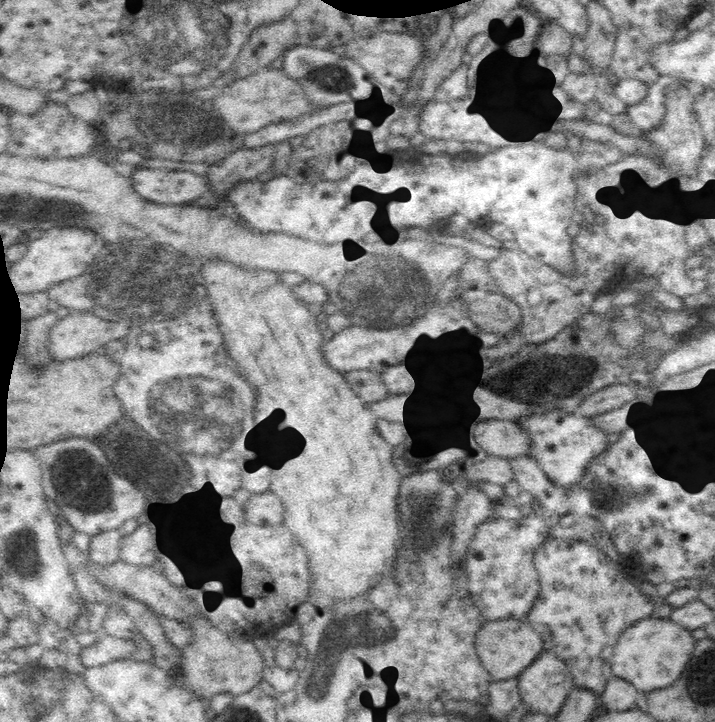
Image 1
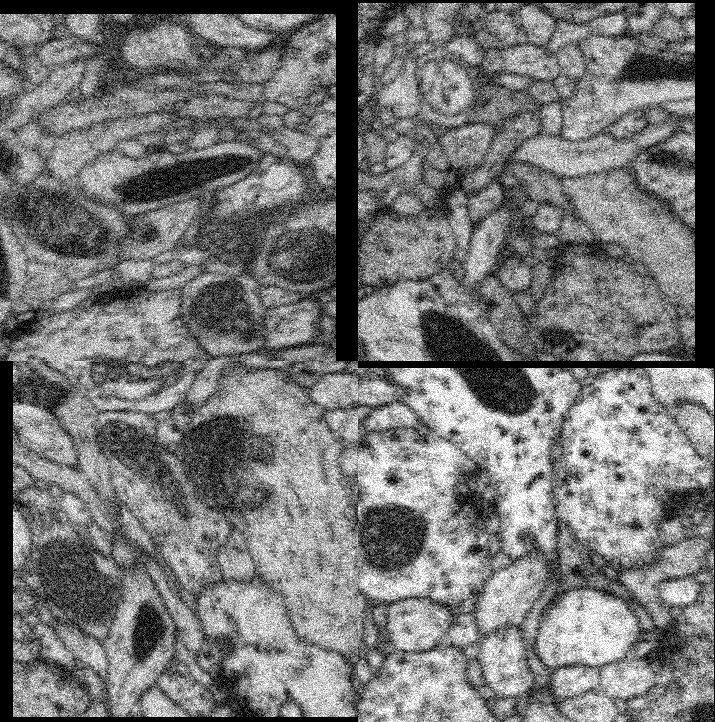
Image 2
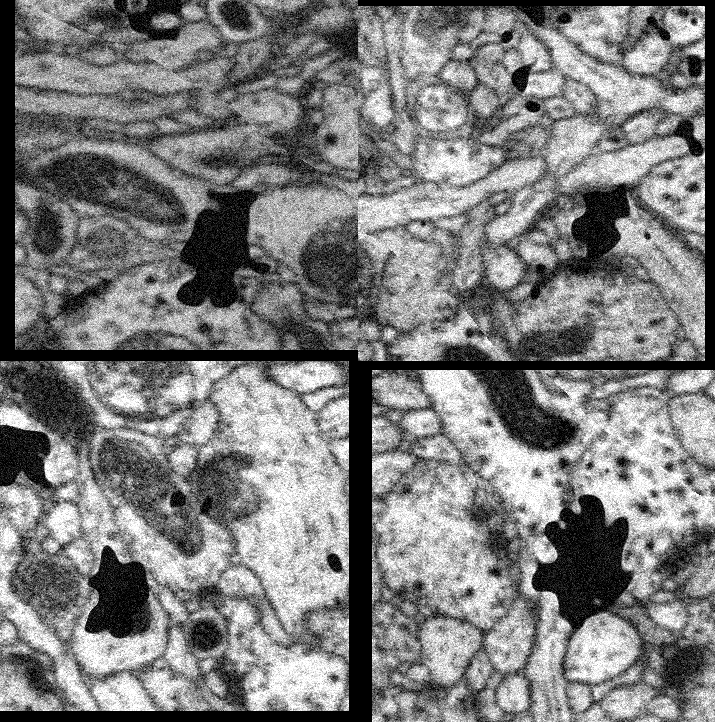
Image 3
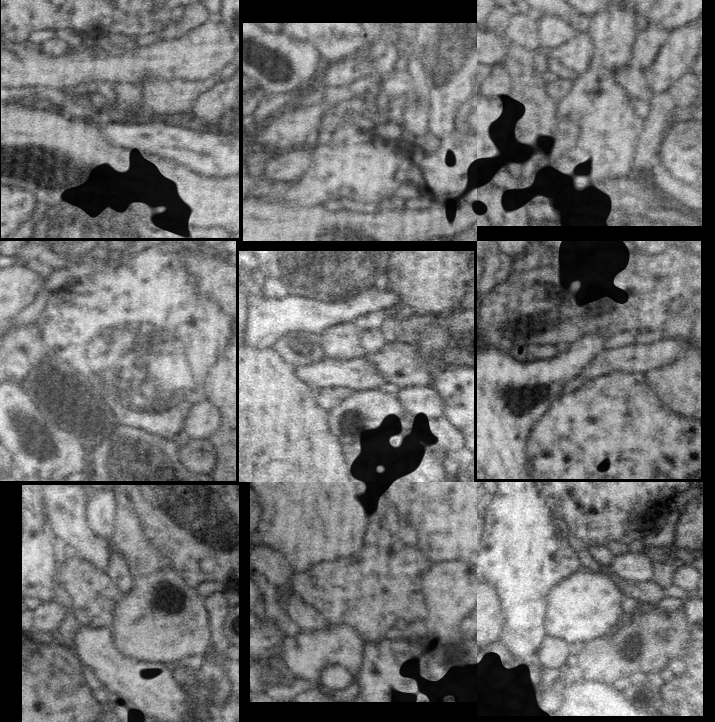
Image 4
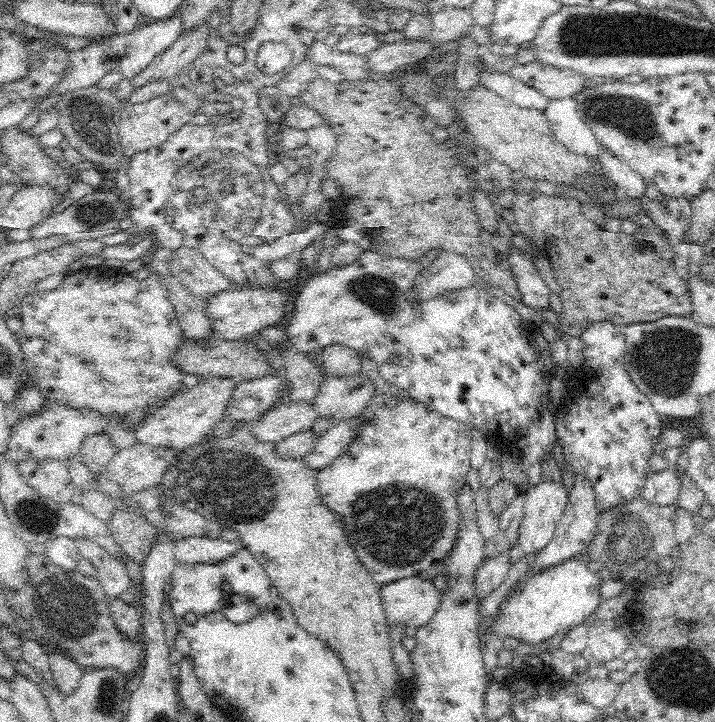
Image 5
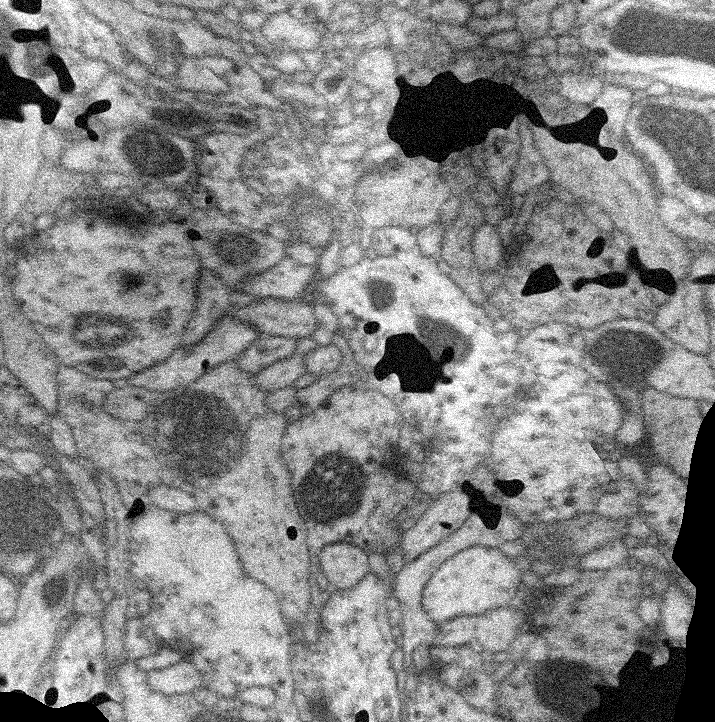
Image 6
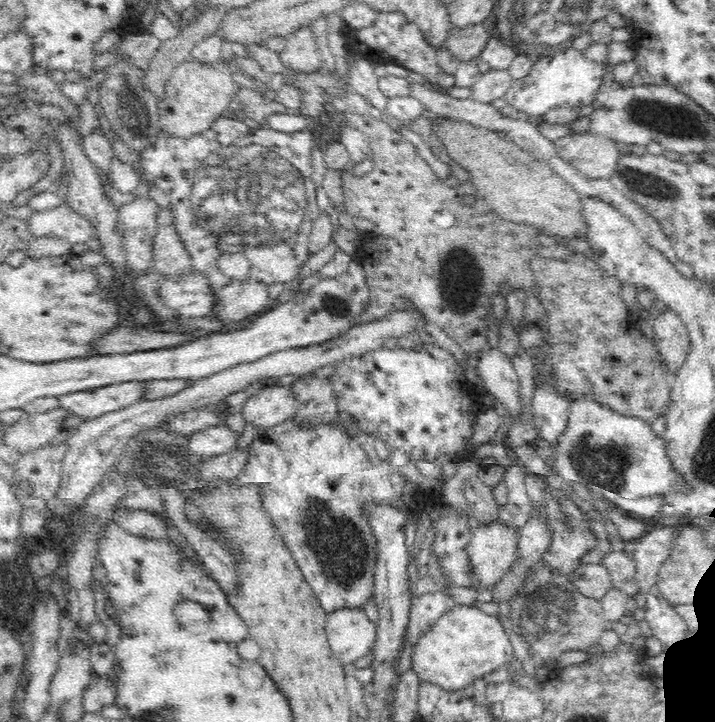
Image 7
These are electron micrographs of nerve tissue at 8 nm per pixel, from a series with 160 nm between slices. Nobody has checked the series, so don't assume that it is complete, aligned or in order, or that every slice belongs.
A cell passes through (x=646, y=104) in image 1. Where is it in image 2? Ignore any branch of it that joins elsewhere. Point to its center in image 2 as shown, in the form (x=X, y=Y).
(x=529, y=59)

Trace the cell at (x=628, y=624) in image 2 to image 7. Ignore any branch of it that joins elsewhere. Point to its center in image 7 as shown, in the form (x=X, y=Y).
(x=464, y=644)

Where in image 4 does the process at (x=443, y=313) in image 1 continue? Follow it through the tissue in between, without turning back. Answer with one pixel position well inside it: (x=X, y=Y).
(x=268, y=320)

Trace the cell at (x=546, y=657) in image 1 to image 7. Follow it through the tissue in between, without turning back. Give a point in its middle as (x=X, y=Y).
(x=493, y=549)

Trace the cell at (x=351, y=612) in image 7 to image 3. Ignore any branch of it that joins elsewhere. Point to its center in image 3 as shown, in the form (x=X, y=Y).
(x=448, y=645)

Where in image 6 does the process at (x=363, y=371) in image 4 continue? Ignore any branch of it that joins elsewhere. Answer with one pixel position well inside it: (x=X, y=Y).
(x=225, y=343)

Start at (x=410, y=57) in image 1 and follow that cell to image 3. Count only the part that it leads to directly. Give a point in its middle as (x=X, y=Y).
(x=284, y=0)

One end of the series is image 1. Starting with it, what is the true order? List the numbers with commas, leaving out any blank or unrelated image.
1, 4, 3, 2, 6, 5, 7

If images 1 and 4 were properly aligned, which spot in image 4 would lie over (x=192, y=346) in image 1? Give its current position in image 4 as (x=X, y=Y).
(x=141, y=297)

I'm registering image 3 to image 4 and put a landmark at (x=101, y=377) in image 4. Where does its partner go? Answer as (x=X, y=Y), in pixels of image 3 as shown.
(x=101, y=384)

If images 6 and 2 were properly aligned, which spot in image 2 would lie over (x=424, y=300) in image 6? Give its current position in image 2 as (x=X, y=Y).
(x=442, y=329)

